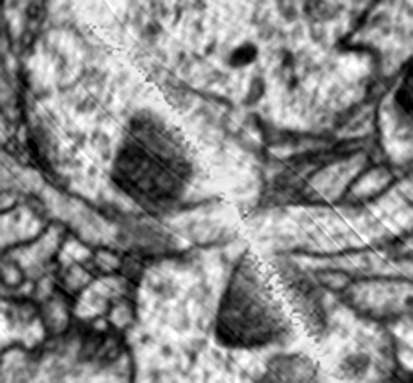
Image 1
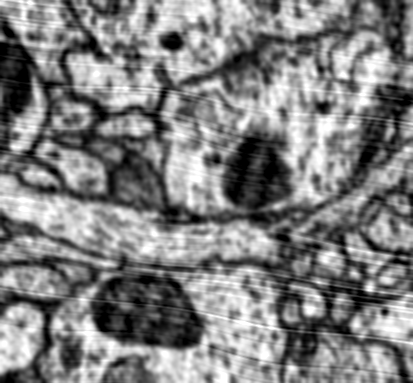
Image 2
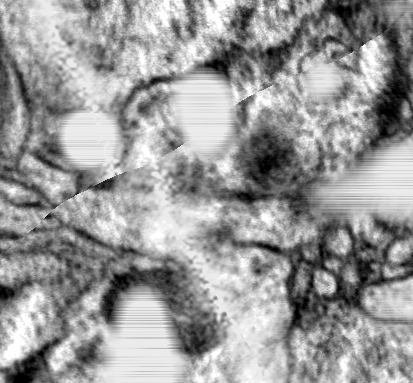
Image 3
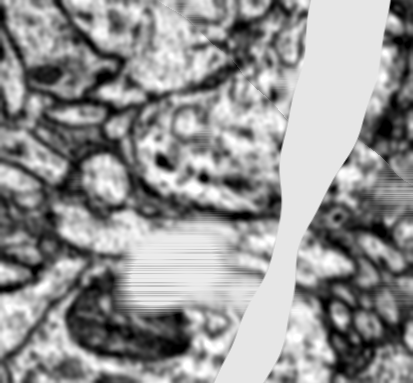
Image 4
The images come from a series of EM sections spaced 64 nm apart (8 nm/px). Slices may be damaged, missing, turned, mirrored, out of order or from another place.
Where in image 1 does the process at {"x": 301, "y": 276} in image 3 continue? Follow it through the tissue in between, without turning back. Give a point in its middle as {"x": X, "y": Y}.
{"x": 119, "y": 317}

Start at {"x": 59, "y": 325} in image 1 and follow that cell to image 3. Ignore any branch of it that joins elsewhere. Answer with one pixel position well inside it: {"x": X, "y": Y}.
{"x": 351, "y": 281}

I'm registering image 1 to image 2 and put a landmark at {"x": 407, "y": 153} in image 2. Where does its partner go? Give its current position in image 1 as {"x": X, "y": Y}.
{"x": 1, "y": 156}

